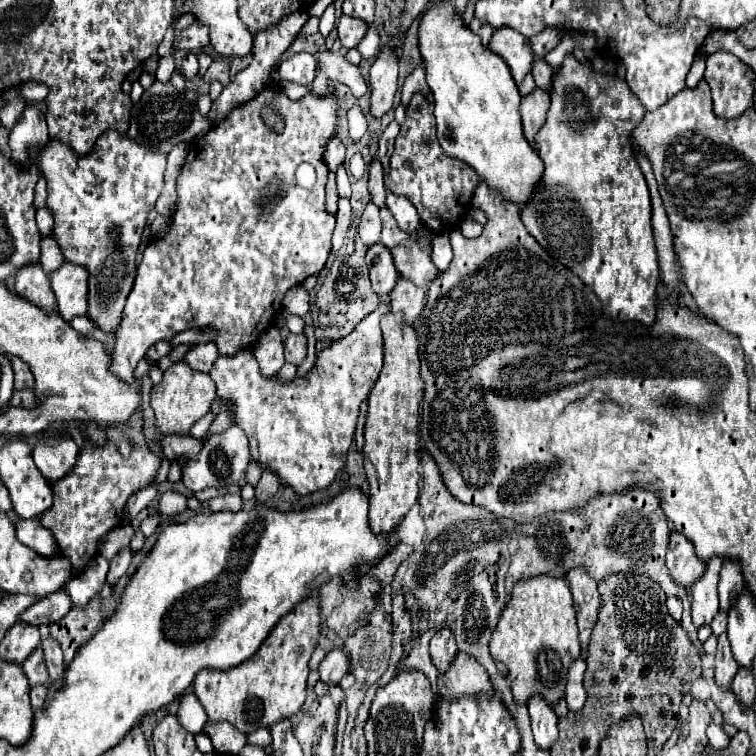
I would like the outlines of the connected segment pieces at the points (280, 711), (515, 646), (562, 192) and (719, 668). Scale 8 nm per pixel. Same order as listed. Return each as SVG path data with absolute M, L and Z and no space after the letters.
M310 596L306 604L298 604L294 612L288 612L272 628L270 636L262 642L262 648L258 648L246 664L238 664L238 668L232 668L230 672L200 672L192 690L204 706L208 720L230 722L240 732L250 734L298 714L306 700L306 678L310 672L308 660L316 648L320 622L318 596Z
M526 578L520 580L494 628L490 654L502 662L512 680L514 702L526 706L532 696L540 696L554 706L566 696L566 676L574 660L580 658L578 628L568 582L564 578Z
M568 56L562 68L556 70L550 98L552 104L546 124L536 134L538 156L544 160L546 170L534 200L520 212L520 218L526 230L552 258L592 288L606 318L651 326L655 321L660 268L652 232L650 194L630 148L630 132L634 124L642 120L644 108L624 80L596 74L590 64L580 64L574 56Z
M722 634L718 638L718 652L716 652L716 664L714 664L714 680L720 688L728 690L736 672L738 672L738 664L734 664L734 658L732 658L732 652L730 652L730 644L726 640L726 634Z

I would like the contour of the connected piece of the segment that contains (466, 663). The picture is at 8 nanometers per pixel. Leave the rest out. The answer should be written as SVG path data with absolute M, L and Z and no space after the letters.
M458 652L454 668L446 676L438 676L438 692L444 700L456 700L460 696L490 696L492 684L486 670L464 652Z

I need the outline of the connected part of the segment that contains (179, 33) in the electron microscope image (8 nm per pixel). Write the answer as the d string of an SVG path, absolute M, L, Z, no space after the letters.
M192 24L186 30L176 30L176 40L174 40L174 48L176 50L198 50L204 48L208 44L208 36L206 36L206 28L202 28L202 24Z

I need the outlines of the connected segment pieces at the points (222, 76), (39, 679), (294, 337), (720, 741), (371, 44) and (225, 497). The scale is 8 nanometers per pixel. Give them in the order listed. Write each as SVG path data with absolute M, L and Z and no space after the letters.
M212 62L212 66L208 68L208 72L202 76L204 82L222 82L222 85L228 86L230 84L230 65L226 62Z
M38 646L30 658L26 658L26 664L22 664L24 668L24 674L28 676L28 682L30 686L38 686L38 684L48 684L48 672L46 672L46 666L44 666L44 654L42 654L42 648Z
M290 334L284 342L284 358L286 362L300 366L306 360L308 354L308 340L306 334Z
M710 724L708 730L706 730L706 734L708 734L708 742L710 742L714 748L726 748L726 744L728 744L728 740L730 740L730 738L724 734L722 726L716 726L716 724Z
M370 26L370 32L368 32L366 38L356 46L356 50L360 52L362 58L372 58L372 56L376 56L376 52L378 52L378 48L380 48L378 44L380 44L378 30L376 30L374 26Z
M222 494L222 496L216 496L210 500L210 508L214 512L220 512L220 510L240 510L242 508L242 498L238 494Z

